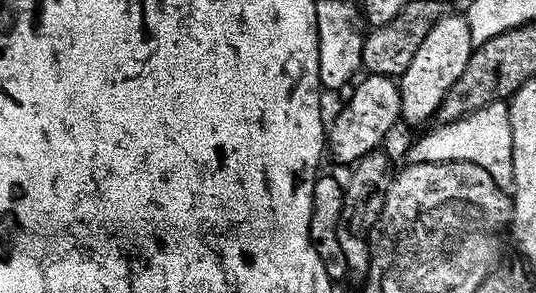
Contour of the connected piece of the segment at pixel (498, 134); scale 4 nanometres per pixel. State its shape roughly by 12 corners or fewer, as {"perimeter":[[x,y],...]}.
{"perimeter":[[497,100],[437,127],[409,163],[476,162],[513,189],[510,109]]}

